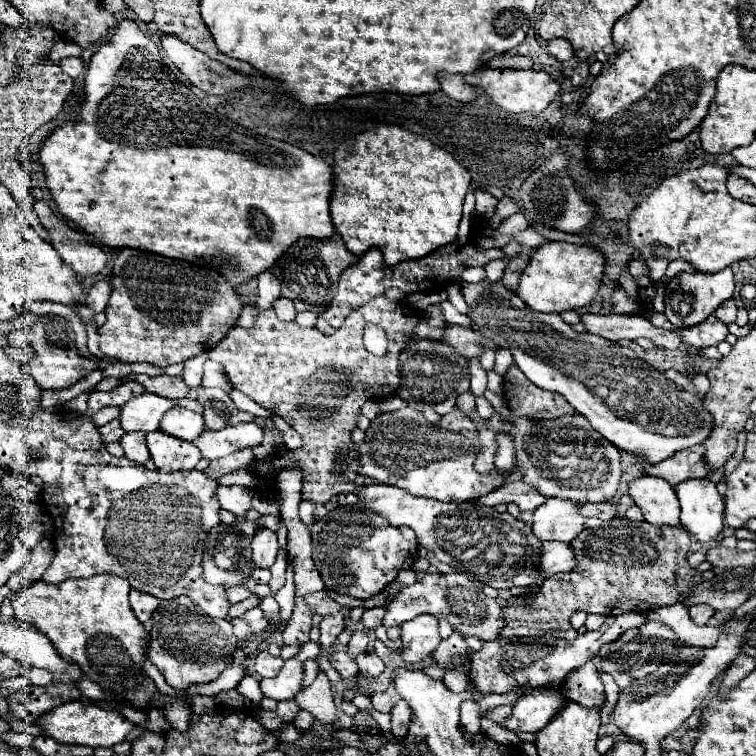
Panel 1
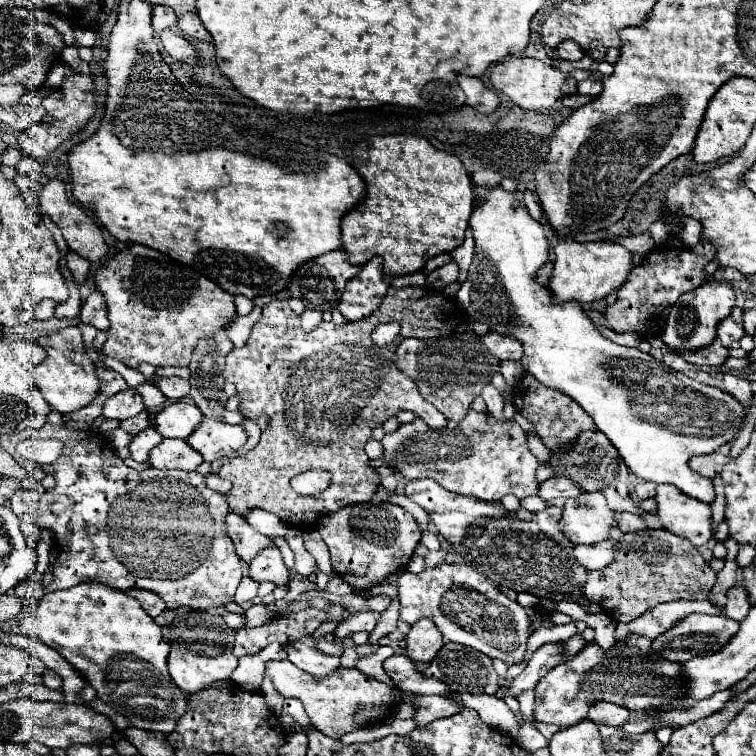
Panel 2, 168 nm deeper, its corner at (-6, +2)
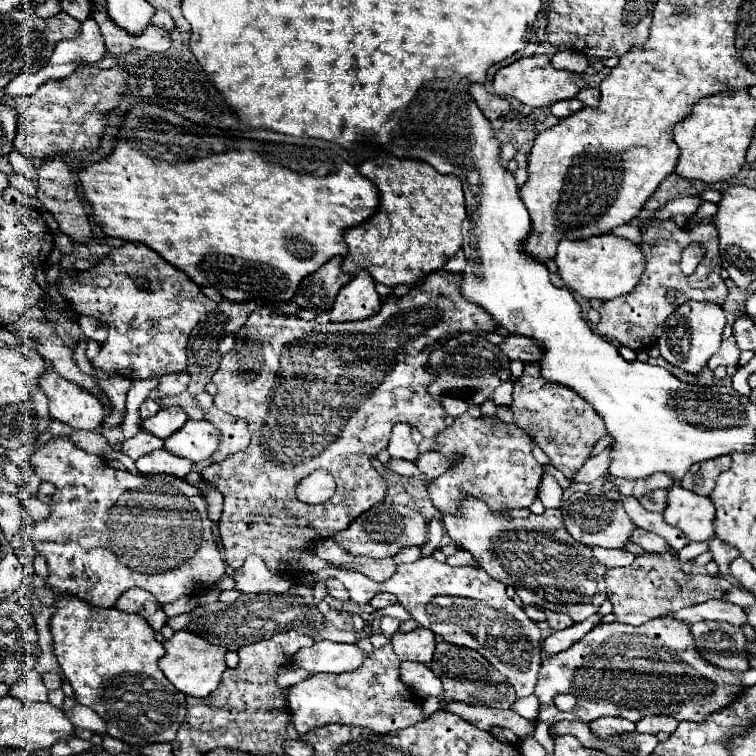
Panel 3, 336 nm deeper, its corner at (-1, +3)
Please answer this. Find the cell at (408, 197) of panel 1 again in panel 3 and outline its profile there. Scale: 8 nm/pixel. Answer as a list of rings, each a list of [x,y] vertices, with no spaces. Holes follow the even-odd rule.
[[[388,154],[364,162],[358,170],[378,186],[380,208],[364,224],[346,230],[344,240],[348,244],[348,254],[342,262],[342,272],[354,276],[360,270],[368,270],[370,266],[376,266],[376,270],[368,270],[370,276],[374,278],[374,282],[396,288],[400,284],[412,286],[422,276],[444,268],[444,264],[462,248],[460,226],[462,226],[462,220],[466,218],[462,182],[456,176],[442,176],[426,162],[398,160],[398,158],[388,156]]]

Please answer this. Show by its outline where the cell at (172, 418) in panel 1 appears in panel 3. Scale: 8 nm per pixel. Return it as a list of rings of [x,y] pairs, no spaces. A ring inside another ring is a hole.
[[[170,406],[170,408],[162,408],[158,414],[142,420],[140,426],[142,426],[142,430],[164,440],[164,438],[172,436],[178,428],[182,428],[186,420],[188,420],[188,416],[184,414],[184,410],[180,406]]]

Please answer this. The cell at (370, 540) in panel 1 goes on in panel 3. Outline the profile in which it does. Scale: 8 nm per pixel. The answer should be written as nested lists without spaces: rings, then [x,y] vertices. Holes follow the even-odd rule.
[[[382,502],[368,510],[368,514],[358,516],[346,530],[334,534],[334,540],[354,556],[370,556],[370,558],[388,558],[396,556],[406,546],[422,546],[426,542],[428,522],[426,518],[412,508]]]

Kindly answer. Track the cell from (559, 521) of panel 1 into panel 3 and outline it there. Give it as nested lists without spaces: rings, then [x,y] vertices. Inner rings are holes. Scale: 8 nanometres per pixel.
[[[592,484],[580,488],[582,488],[582,496],[572,494],[568,500],[562,502],[560,508],[564,514],[564,526],[570,532],[570,536],[576,542],[584,542],[588,546],[602,546],[602,548],[622,548],[626,542],[630,542],[636,526],[620,502],[620,492],[602,490]]]

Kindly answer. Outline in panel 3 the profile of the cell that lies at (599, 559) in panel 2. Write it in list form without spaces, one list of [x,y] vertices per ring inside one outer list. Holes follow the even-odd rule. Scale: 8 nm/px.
[[[594,546],[592,548],[592,556],[596,560],[600,560],[604,566],[608,568],[622,568],[622,566],[630,566],[634,562],[634,554],[624,550],[624,548],[618,548],[618,550],[608,550],[608,548],[598,548]]]

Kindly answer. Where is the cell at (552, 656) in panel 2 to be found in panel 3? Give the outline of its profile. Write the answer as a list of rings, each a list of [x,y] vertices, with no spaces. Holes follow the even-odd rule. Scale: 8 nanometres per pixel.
[[[594,614],[594,616],[588,616],[584,622],[576,622],[572,624],[570,628],[566,630],[560,630],[560,632],[554,632],[550,638],[546,638],[546,648],[542,650],[542,660],[552,656],[552,654],[558,654],[566,648],[570,648],[574,642],[578,642],[584,634],[588,634],[594,626],[598,626],[602,622],[602,614]]]

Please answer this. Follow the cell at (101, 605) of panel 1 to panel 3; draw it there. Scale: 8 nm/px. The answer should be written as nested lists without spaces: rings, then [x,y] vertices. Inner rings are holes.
[[[64,594],[56,596],[56,612],[50,620],[50,632],[54,638],[54,654],[74,690],[76,702],[90,706],[100,718],[104,718],[106,732],[112,738],[118,738],[132,748],[174,740],[186,716],[186,696],[178,694],[158,668],[158,660],[166,652],[142,616],[126,614],[116,608],[94,608],[80,598]]]

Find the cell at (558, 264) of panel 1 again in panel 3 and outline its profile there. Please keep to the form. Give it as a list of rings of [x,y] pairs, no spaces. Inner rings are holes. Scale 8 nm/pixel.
[[[600,234],[586,240],[562,240],[558,244],[556,264],[562,280],[568,288],[584,298],[600,298],[610,300],[622,294],[628,294],[638,284],[642,270],[646,270],[646,258],[638,244],[614,236],[614,234]]]

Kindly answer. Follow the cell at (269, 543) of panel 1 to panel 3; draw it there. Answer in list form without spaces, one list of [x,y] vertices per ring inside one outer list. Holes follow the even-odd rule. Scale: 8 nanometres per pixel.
[[[250,556],[246,558],[244,566],[238,568],[234,572],[234,590],[242,592],[242,594],[260,594],[264,590],[272,590],[276,594],[282,594],[290,588],[290,578],[288,576],[278,576],[272,574],[266,564],[262,562],[262,558],[258,556]]]

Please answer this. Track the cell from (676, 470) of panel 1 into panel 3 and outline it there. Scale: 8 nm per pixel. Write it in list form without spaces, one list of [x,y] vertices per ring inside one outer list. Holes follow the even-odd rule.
[[[720,456],[720,458],[698,462],[686,472],[686,478],[682,478],[682,482],[678,482],[678,484],[686,490],[700,494],[700,496],[710,496],[718,474],[728,470],[730,462],[732,462],[730,456]]]

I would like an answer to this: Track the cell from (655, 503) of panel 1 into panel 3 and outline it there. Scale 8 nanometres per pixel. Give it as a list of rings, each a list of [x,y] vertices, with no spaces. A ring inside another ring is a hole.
[[[670,486],[664,520],[680,528],[690,542],[708,542],[714,536],[716,506],[710,498],[698,496],[690,490]]]

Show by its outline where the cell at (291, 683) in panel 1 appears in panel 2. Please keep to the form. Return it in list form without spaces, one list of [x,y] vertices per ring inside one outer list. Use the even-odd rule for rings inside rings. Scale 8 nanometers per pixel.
[[[291,643],[289,661],[293,661],[299,669],[307,671],[315,679],[325,679],[327,675],[331,675],[331,671],[339,667],[339,657],[325,655],[319,649],[301,643]]]

